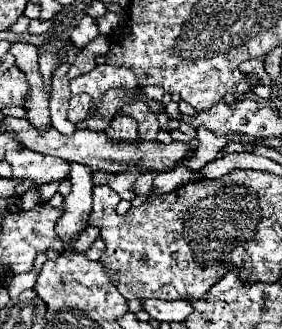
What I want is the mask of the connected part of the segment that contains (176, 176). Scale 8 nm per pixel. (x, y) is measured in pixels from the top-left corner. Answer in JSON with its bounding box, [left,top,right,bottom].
[155,163,201,193]

